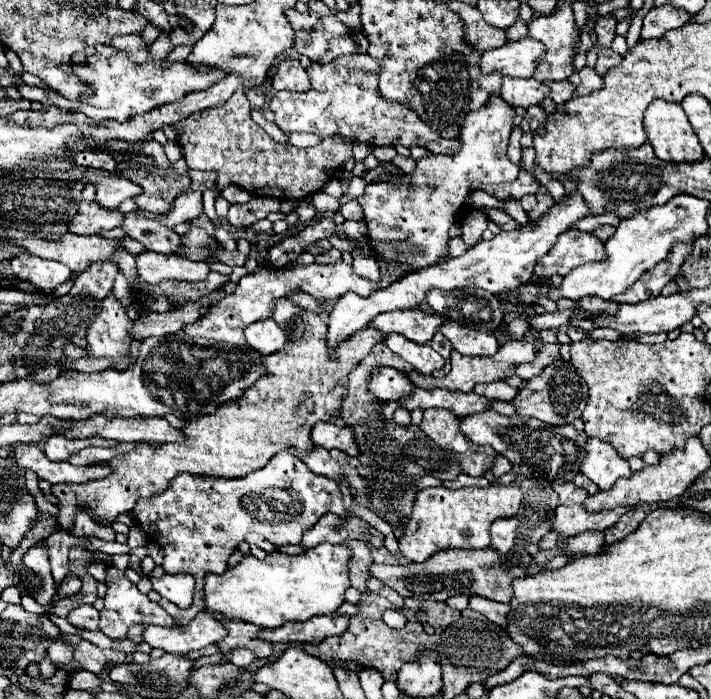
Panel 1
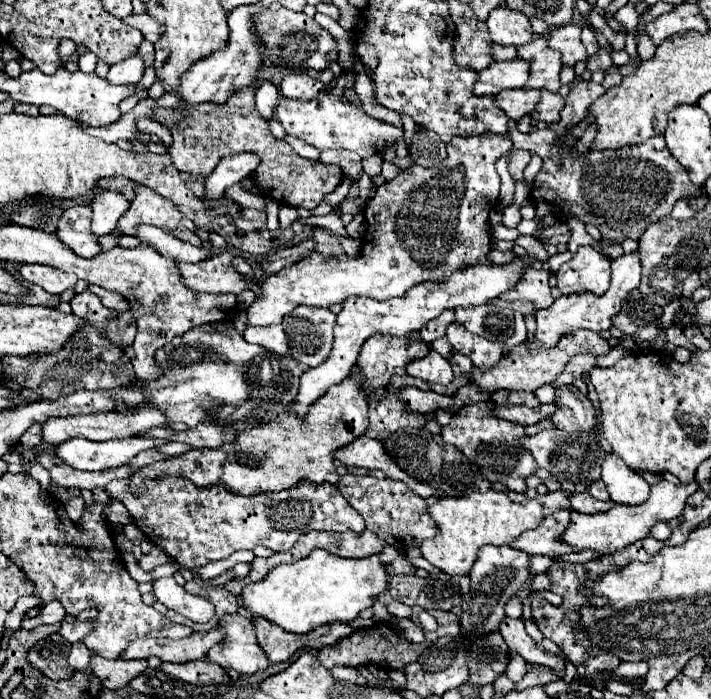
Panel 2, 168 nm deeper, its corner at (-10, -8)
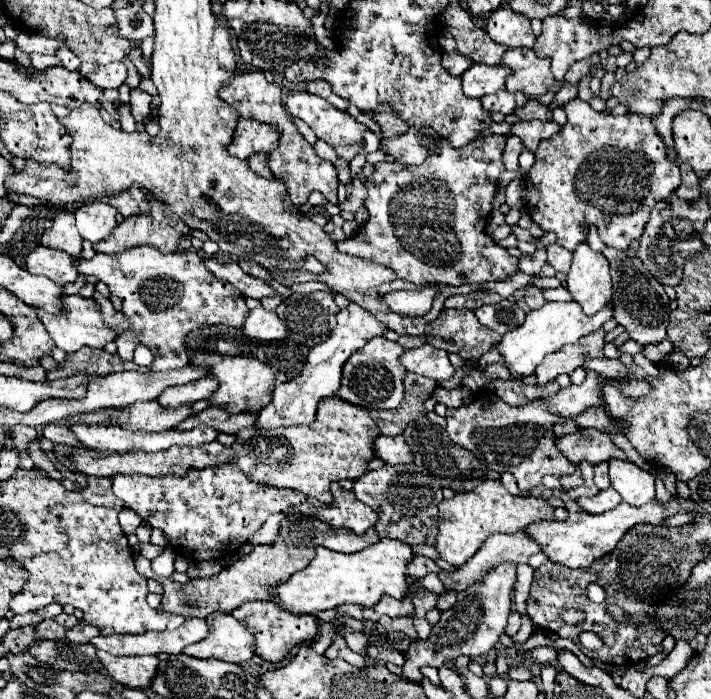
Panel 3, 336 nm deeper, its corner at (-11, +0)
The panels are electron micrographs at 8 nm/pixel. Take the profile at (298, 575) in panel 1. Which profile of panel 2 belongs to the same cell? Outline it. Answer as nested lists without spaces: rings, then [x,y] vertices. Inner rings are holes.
[[[313,550],[307,558],[273,568],[261,582],[243,590],[241,608],[263,616],[283,630],[305,634],[329,622],[353,622],[361,610],[373,606],[373,598],[387,590],[389,574],[377,554],[367,558],[339,558],[325,550]]]

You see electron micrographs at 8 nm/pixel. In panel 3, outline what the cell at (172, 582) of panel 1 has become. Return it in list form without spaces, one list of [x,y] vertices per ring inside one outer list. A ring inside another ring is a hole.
[[[166,548],[158,558],[152,560],[152,572],[156,576],[164,576],[164,578],[170,578],[174,574],[174,550],[172,548]]]

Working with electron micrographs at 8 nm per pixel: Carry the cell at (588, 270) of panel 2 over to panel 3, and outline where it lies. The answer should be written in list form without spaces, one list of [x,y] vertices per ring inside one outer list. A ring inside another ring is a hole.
[[[586,242],[574,250],[566,288],[586,314],[596,314],[612,298],[610,264],[602,252],[594,252]]]

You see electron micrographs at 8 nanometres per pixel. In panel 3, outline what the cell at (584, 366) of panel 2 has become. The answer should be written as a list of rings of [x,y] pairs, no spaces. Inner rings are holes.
[[[592,358],[592,360],[586,360],[584,362],[584,370],[596,370],[596,374],[600,376],[600,380],[616,380],[616,378],[622,378],[626,376],[626,368],[620,366],[618,360],[610,360],[610,358]]]

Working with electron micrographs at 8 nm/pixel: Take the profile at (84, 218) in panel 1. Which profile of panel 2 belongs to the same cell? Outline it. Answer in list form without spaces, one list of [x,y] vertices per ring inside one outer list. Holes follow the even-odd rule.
[[[75,204],[61,214],[55,236],[77,256],[89,258],[99,254],[99,244],[89,230],[91,230],[91,208]]]

